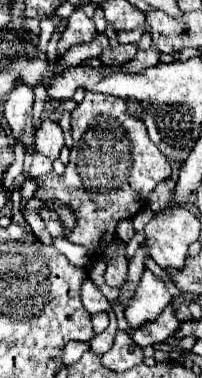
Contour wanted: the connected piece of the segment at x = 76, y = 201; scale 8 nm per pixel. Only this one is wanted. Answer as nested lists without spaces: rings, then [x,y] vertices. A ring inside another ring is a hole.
[[[86,92],[84,100],[72,110],[72,134],[74,146],[66,174],[46,174],[34,178],[38,184],[34,198],[44,202],[44,206],[38,208],[38,214],[52,238],[64,236],[68,242],[80,244],[88,250],[88,254],[104,260],[106,286],[120,288],[120,284],[126,280],[128,260],[126,242],[116,236],[116,226],[120,220],[132,218],[140,208],[144,208],[144,202],[148,200],[154,186],[172,174],[170,162],[148,138],[146,126],[122,110],[120,98],[112,98],[108,94]],[[48,202],[68,206],[76,214],[76,226],[66,230],[56,212],[46,206]],[[110,248],[118,250],[116,258],[106,256]]]

